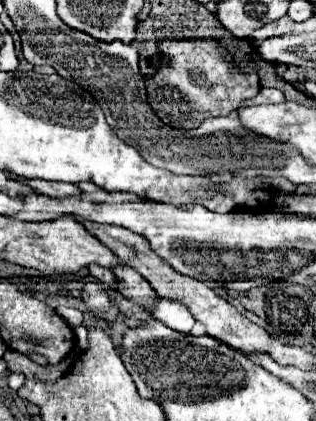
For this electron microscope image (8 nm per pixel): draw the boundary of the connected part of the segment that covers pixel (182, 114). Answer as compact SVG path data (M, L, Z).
M172 35L160 41L160 67L146 81L146 95L152 111L162 123L174 129L190 131L210 117L232 113L244 99L256 97L260 81L256 73L242 73L228 51L212 39L196 35Z

